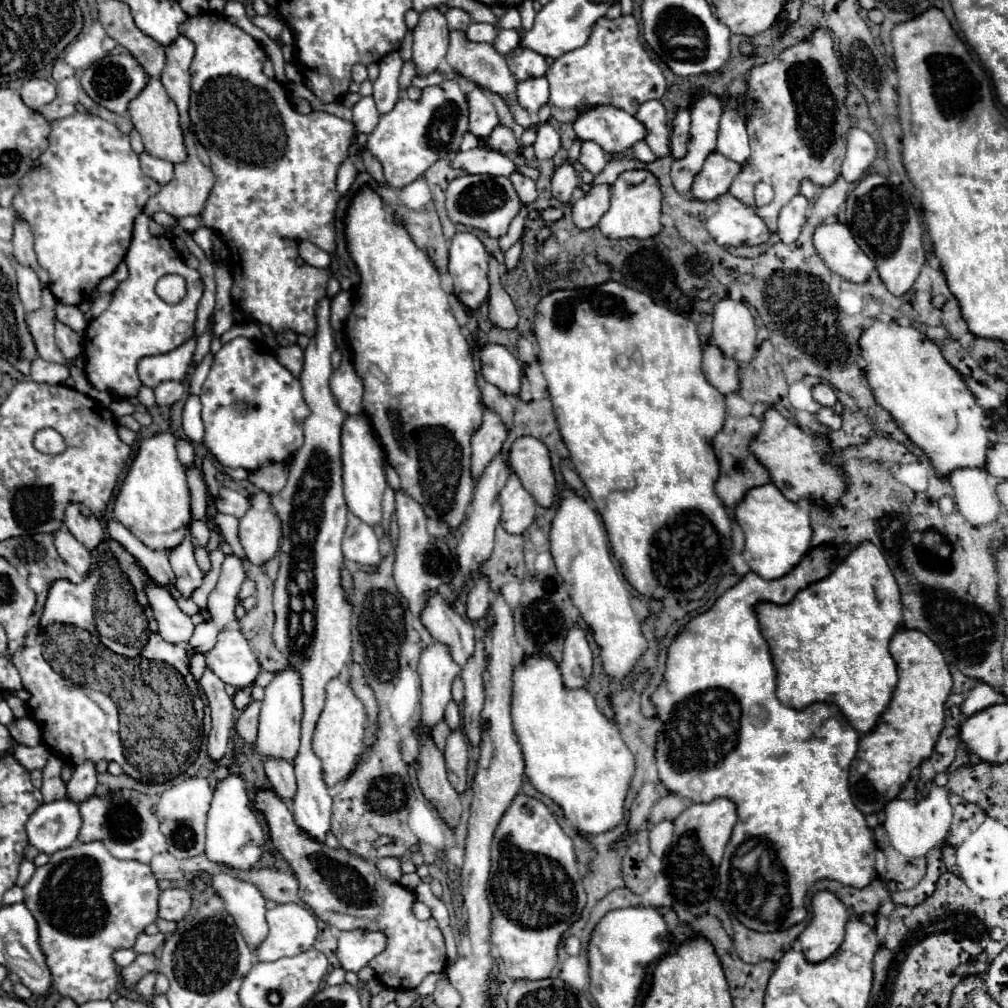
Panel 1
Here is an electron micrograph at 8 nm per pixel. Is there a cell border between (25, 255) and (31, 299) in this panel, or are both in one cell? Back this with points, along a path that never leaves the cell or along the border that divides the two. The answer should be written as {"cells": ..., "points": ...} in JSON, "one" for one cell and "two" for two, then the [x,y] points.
{"cells":"two","points":[[16,260],[17,263],[21,264],[21,267],[32,268],[32,270],[36,272],[38,278],[40,279],[40,282],[44,286]]}

